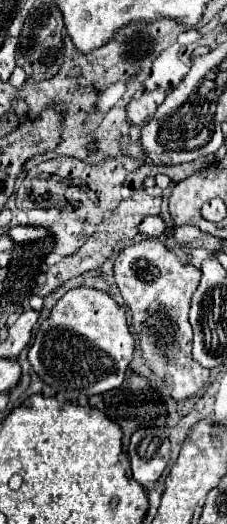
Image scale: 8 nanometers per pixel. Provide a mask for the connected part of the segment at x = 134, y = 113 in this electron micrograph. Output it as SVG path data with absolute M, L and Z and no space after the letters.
M161 88L153 90L153 92L145 92L141 94L137 100L131 100L127 104L127 120L131 124L137 124L137 126L143 126L143 122L147 122L147 118L151 118L151 114L155 114L159 102L163 102L165 98L165 92Z

